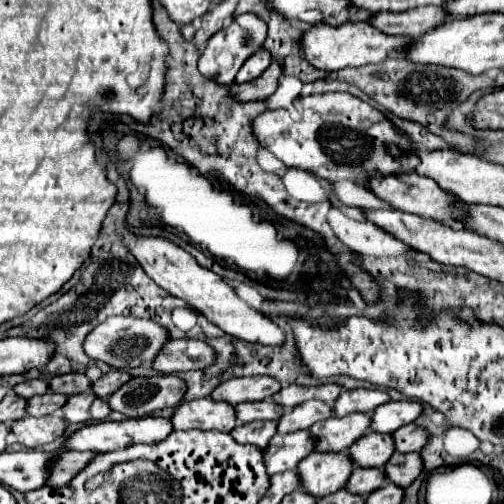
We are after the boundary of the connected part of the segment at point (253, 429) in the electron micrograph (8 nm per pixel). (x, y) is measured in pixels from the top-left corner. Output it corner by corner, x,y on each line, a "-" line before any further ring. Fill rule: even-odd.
252,421
252,423
236,425
230,431
230,435
238,443
252,443
260,449
266,449
270,439
276,435
276,425
278,425
276,421

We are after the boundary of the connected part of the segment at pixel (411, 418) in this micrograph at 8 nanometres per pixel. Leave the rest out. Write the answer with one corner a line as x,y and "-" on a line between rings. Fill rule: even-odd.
390,401
380,405
372,415
372,431
378,433
394,433
396,429
414,423
424,413
418,401

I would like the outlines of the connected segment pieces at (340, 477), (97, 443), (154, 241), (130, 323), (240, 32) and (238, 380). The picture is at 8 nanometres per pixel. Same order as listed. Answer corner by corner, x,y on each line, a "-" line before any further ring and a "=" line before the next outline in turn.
310,453
298,465
300,483
308,493
316,497
330,495
342,489
352,475
352,457
348,453
=
140,417
140,419
124,419
124,421
102,421
88,427
82,427
76,431
70,439
64,441
64,447
72,451
96,451
96,453
108,453
108,451
120,451
130,445
146,443
156,445
164,441
172,433
172,421
166,417
=
138,237
138,241
132,243
128,249
138,259
138,263
148,273
148,277
152,277
170,295
186,301
192,309
202,313
210,323
220,327
224,333
248,343
260,343
260,345
272,345
272,347
284,345
286,333
280,325
268,319
262,311
244,303
238,297
238,293
228,283
224,283
224,279
220,279
214,271
200,267
190,253
186,253
172,241
158,239
158,237
=
110,317
94,327
94,331
86,337
84,351
88,353
88,357
104,361
116,369
132,369
140,367
142,363
152,363
166,341
170,341
170,331
156,321
136,317
=
254,13
238,15
232,21
232,25
220,29
216,35
212,35
208,39
208,45
206,45
204,53
198,59
198,71
206,79
212,79
212,81
216,81
220,85
234,83
236,73
240,71
240,67
244,65
244,61
248,57
252,57
262,47
262,43
266,41
266,35
268,35
268,25
258,15
254,15
=
264,375
232,377
214,389
212,399
228,401
232,405
246,401
262,401
262,399
270,399
280,387
282,387
280,381
276,381
274,377
264,377

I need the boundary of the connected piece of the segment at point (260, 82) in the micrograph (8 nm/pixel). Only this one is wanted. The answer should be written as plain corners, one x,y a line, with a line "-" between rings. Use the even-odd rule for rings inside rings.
272,61
270,67
256,79
248,83
234,83
232,85
232,97
238,101
258,101
258,99
268,99
276,89
278,89
278,79
282,77
282,65
278,61

